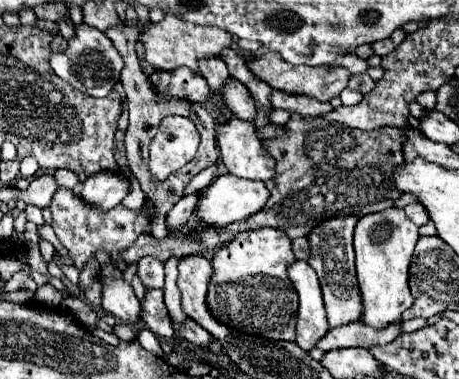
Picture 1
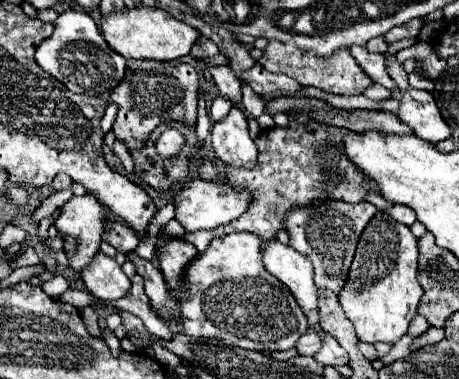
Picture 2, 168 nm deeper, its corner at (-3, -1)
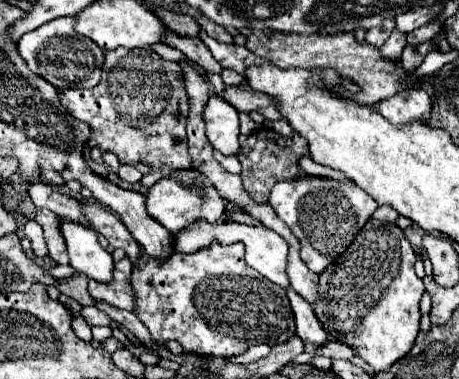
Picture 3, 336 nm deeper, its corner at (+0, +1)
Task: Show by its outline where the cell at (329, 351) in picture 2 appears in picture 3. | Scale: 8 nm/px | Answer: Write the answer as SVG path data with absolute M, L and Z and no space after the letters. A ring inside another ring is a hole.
M287 290L293 314L295 314L295 324L297 324L297 334L305 344L305 352L299 354L293 362L311 362L315 356L319 356L317 352L321 350L321 346L325 344L325 330L321 328L321 322L317 320L313 308L295 292L295 290Z

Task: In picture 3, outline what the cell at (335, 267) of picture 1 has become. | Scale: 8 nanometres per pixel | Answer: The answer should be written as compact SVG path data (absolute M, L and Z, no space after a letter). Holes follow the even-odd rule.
M317 176L299 178L295 182L277 182L271 190L269 204L299 240L301 260L315 274L323 274L345 252L357 232L379 208L379 204L365 194L365 190L357 188L357 184L343 184Z

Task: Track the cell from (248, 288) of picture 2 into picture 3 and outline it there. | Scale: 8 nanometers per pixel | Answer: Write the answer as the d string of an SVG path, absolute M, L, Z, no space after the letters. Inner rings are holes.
M213 242L209 248L203 248L203 250L197 250L193 254L183 254L183 252L175 252L167 262L157 262L157 260L151 260L147 254L141 256L141 262L133 268L133 276L131 276L131 286L135 290L135 298L137 298L137 318L149 328L151 332L151 338L159 344L165 344L167 340L177 340L185 352L191 352L191 354L197 354L197 356L205 356L205 354L213 354L213 356L239 356L243 352L247 352L251 346L257 346L257 344L269 344L269 346L275 346L275 344L281 344L289 338L295 336L295 316L293 316L293 310L291 310L291 304L289 304L289 298L285 294L285 290L281 290L277 284L261 278L261 274L257 274L251 266L247 266L245 258L245 246L241 242L235 242L235 244L219 244L219 242Z

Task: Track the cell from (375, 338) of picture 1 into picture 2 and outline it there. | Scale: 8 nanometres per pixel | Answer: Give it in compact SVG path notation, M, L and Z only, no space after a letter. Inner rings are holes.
M308 330L298 342L296 342L296 350L298 350L298 354L304 354L304 356L314 356L318 350L320 350L320 338L318 338L318 334L314 334L312 330Z

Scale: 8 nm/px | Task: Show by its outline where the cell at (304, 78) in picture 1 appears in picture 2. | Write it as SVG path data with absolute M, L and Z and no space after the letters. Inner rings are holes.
M270 40L258 62L268 72L286 74L286 76L294 78L300 86L316 86L316 88L330 92L330 94L354 96L354 94L362 94L368 86L374 84L372 78L368 78L362 72L362 68L356 64L356 60L352 60L352 54L348 48L338 48L332 56L328 56L328 60L320 60L320 56L312 56L312 52L300 52L296 48L296 44L284 44L284 42Z

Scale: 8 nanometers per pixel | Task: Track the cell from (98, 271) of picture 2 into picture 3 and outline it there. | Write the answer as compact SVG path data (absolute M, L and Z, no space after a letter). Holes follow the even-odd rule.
M65 220L61 224L61 230L75 272L81 272L95 282L109 284L113 280L113 268L115 268L113 256L105 248L101 248L101 244L97 242L97 232L93 228L77 226Z

